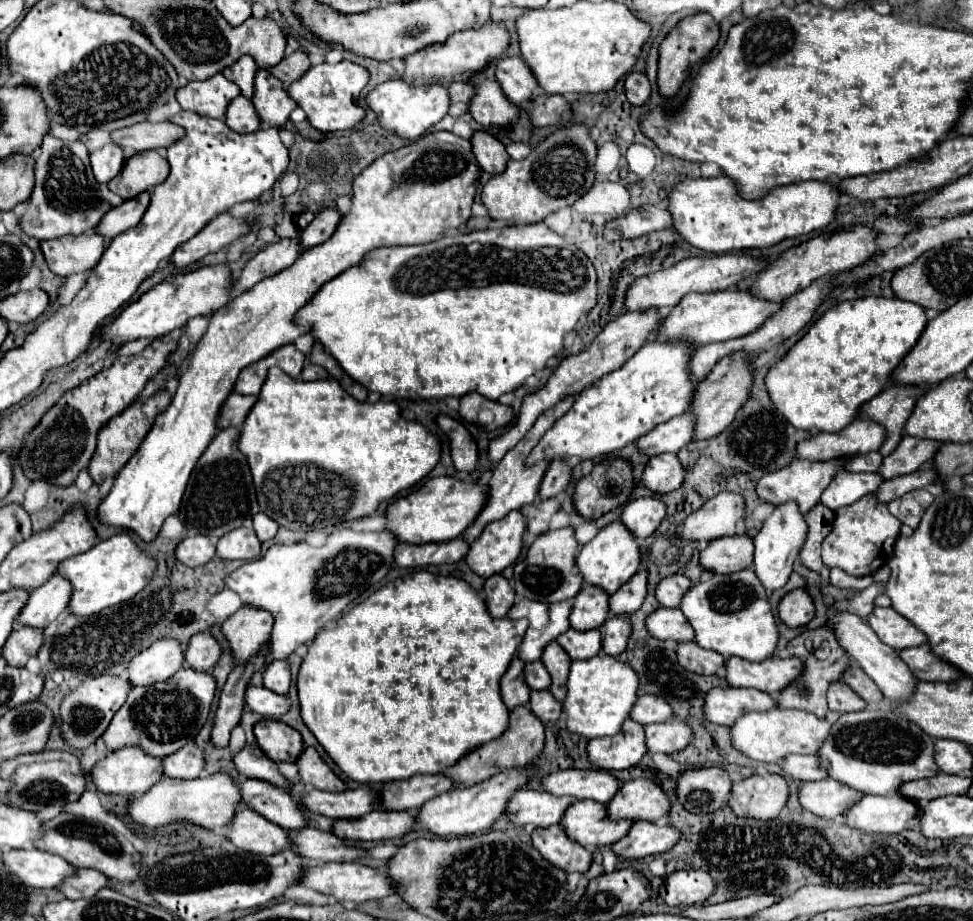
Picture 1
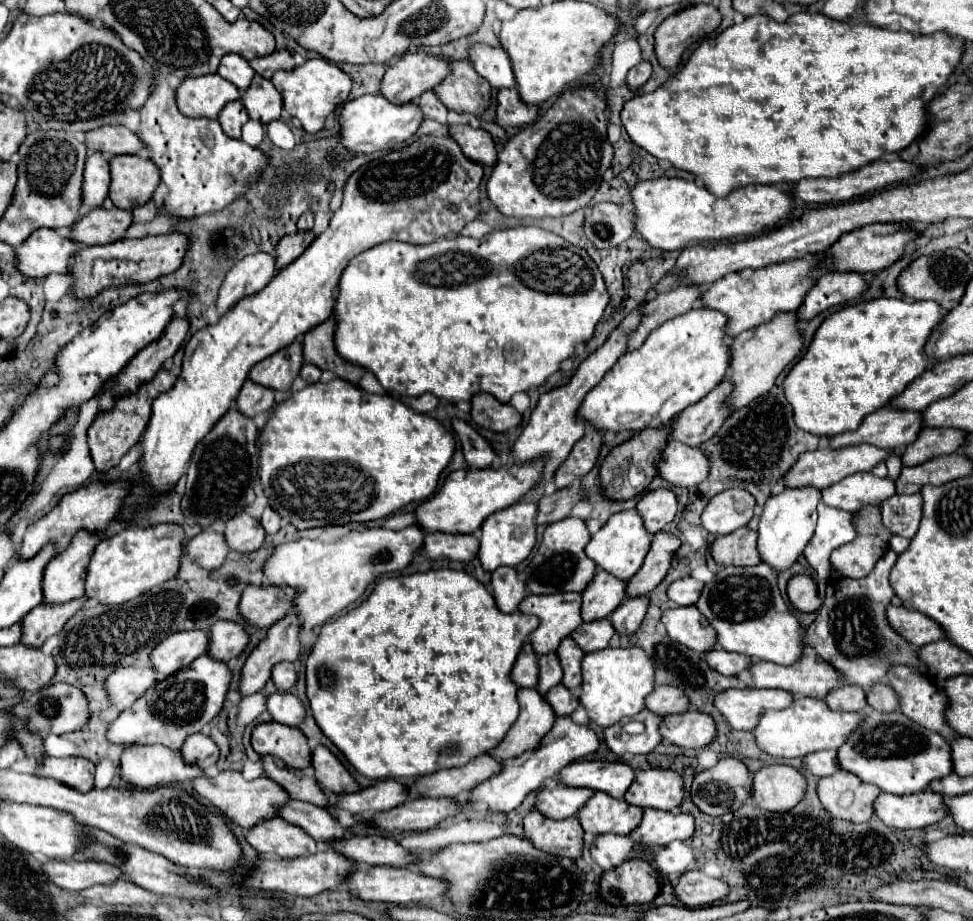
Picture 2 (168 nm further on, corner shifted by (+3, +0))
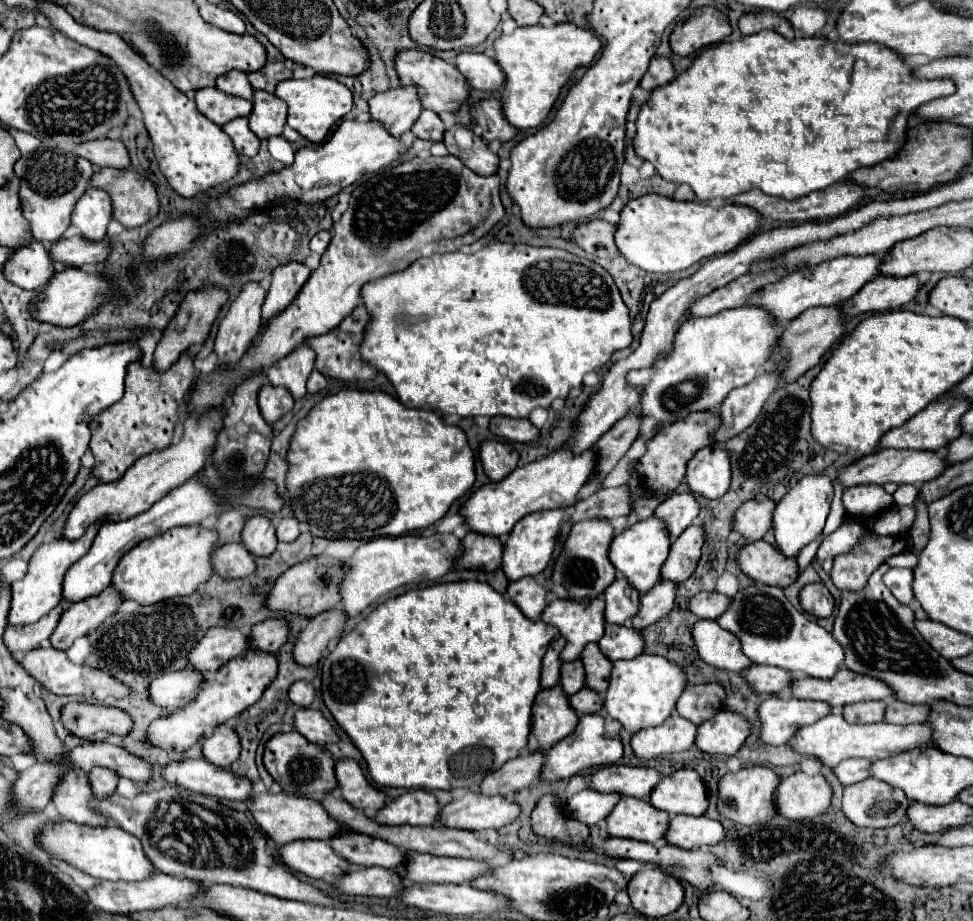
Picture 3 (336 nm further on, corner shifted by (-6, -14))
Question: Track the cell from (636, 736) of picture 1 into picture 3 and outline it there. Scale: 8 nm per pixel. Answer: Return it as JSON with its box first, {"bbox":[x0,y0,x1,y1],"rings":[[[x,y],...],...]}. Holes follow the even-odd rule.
{"bbox":[631,714,697,758],"rings":[[[679,714],[669,716],[665,724],[655,728],[645,728],[631,738],[631,746],[637,758],[657,758],[661,754],[683,752],[695,744],[697,724],[685,720]]]}

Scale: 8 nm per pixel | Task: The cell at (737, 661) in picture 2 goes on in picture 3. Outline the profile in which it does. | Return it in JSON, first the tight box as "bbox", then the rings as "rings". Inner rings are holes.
{"bbox":[745,664,791,694],"rings":[[[753,664],[747,672],[745,672],[745,680],[751,684],[753,690],[757,692],[765,692],[765,694],[777,694],[785,688],[789,688],[791,684],[791,672],[777,668],[777,666],[759,666]]]}

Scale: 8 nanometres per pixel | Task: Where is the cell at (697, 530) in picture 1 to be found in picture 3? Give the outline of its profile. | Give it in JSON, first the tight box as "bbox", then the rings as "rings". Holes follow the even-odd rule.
{"bbox":[733,496,775,542],"rings":[[[757,496],[749,502],[745,502],[737,514],[735,514],[735,522],[733,528],[747,538],[749,542],[761,540],[765,536],[765,532],[771,528],[773,522],[773,508],[775,502],[767,496]]]}

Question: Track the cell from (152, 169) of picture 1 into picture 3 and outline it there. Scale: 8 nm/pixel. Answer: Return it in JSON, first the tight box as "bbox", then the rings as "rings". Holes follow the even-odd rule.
{"bbox":[89,168,159,228],"rings":[[[101,168],[97,174],[91,176],[89,186],[105,190],[111,196],[113,218],[119,224],[123,224],[125,228],[143,226],[145,222],[149,222],[151,218],[155,218],[157,212],[159,212],[159,200],[157,200],[157,192],[155,192],[153,184],[149,180],[145,180],[143,176],[139,176],[137,172],[117,170],[117,168]]]}

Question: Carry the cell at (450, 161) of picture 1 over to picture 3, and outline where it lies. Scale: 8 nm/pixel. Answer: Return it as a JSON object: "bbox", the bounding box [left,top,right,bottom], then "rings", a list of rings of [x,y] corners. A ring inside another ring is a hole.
{"bbox":[193,156,499,414],"rings":[[[431,156],[427,160],[413,158],[413,160],[401,162],[397,166],[391,166],[385,172],[375,174],[369,180],[361,182],[351,194],[349,208],[343,212],[339,222],[333,224],[333,238],[329,242],[329,248],[321,256],[319,268],[309,276],[309,280],[301,288],[299,296],[293,300],[293,304],[287,310],[283,310],[279,316],[269,320],[269,324],[263,328],[261,336],[257,336],[257,344],[253,342],[253,346],[249,346],[247,354],[241,358],[237,368],[233,368],[233,372],[217,370],[201,380],[201,384],[197,386],[197,390],[193,394],[193,410],[199,414],[201,408],[205,410],[205,408],[221,404],[229,396],[231,388],[243,376],[247,376],[255,370],[265,370],[265,368],[273,366],[279,358],[293,352],[307,338],[319,336],[319,334],[325,334],[325,332],[331,332],[333,328],[337,328],[341,324],[341,320],[345,316],[349,316],[349,312],[353,312],[353,308],[361,302],[361,288],[367,282],[389,276],[393,272],[401,272],[423,256],[457,250],[457,238],[473,232],[477,226],[481,226],[489,218],[489,212],[493,208],[493,198],[491,198],[493,188],[499,188],[497,174],[493,174],[489,178],[473,174],[455,156],[443,156],[443,158]]]}

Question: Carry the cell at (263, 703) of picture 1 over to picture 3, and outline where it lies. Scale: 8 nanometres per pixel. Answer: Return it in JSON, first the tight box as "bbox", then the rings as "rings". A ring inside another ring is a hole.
{"bbox":[295,708,339,746],"rings":[[[301,708],[295,714],[295,730],[301,732],[309,742],[317,742],[321,746],[339,742],[339,734],[335,732],[333,724],[319,710]]]}

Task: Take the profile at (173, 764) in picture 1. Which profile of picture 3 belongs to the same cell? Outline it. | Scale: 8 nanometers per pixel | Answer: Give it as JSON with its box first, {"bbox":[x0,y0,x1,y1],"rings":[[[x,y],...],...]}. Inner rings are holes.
{"bbox":[203,724,241,768],"rings":[[[219,724],[215,732],[203,742],[205,760],[221,768],[229,768],[237,760],[239,752],[241,744],[237,740],[237,732],[233,732],[233,728],[227,724]]]}

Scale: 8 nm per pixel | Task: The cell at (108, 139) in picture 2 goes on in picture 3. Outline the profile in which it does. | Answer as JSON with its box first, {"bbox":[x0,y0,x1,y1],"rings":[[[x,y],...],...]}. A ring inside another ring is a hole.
{"bbox":[73,140,129,168],"rings":[[[93,140],[89,144],[77,144],[73,152],[85,160],[91,160],[91,164],[97,164],[99,168],[127,168],[129,166],[129,154],[121,140]]]}

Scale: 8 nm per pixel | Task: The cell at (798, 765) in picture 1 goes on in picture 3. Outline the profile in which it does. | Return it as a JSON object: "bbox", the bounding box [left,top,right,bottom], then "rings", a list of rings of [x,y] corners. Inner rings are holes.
{"bbox":[835,758,873,786],"rings":[[[857,758],[843,760],[839,766],[835,766],[835,774],[843,786],[857,784],[857,782],[863,782],[869,778],[871,764],[873,764],[873,760],[857,760]]]}

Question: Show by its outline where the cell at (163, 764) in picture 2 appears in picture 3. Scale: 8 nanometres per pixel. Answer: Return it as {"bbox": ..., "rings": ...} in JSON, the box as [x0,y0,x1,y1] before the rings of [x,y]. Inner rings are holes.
{"bbox":[163,760,251,804],"rings":[[[207,760],[169,762],[169,766],[163,768],[163,776],[187,790],[213,798],[239,800],[245,804],[251,800],[251,780],[237,776],[229,768],[209,764]]]}

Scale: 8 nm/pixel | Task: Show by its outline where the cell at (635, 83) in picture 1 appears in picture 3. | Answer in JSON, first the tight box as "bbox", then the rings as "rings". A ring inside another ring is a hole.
{"bbox":[639,54,675,90],"rings":[[[655,54],[653,60],[651,60],[651,64],[649,64],[649,70],[641,78],[639,86],[645,88],[645,90],[653,90],[653,88],[657,88],[661,84],[671,82],[673,78],[675,78],[675,70],[673,70],[671,60],[665,58],[665,56],[657,56]]]}

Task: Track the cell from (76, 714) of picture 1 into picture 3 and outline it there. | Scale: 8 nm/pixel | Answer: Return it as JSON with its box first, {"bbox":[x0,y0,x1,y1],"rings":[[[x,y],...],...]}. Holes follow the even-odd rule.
{"bbox":[149,668,205,708],"rings":[[[195,668],[165,672],[151,682],[149,698],[153,704],[165,706],[165,708],[179,708],[189,704],[197,696],[203,680],[205,676]]]}

